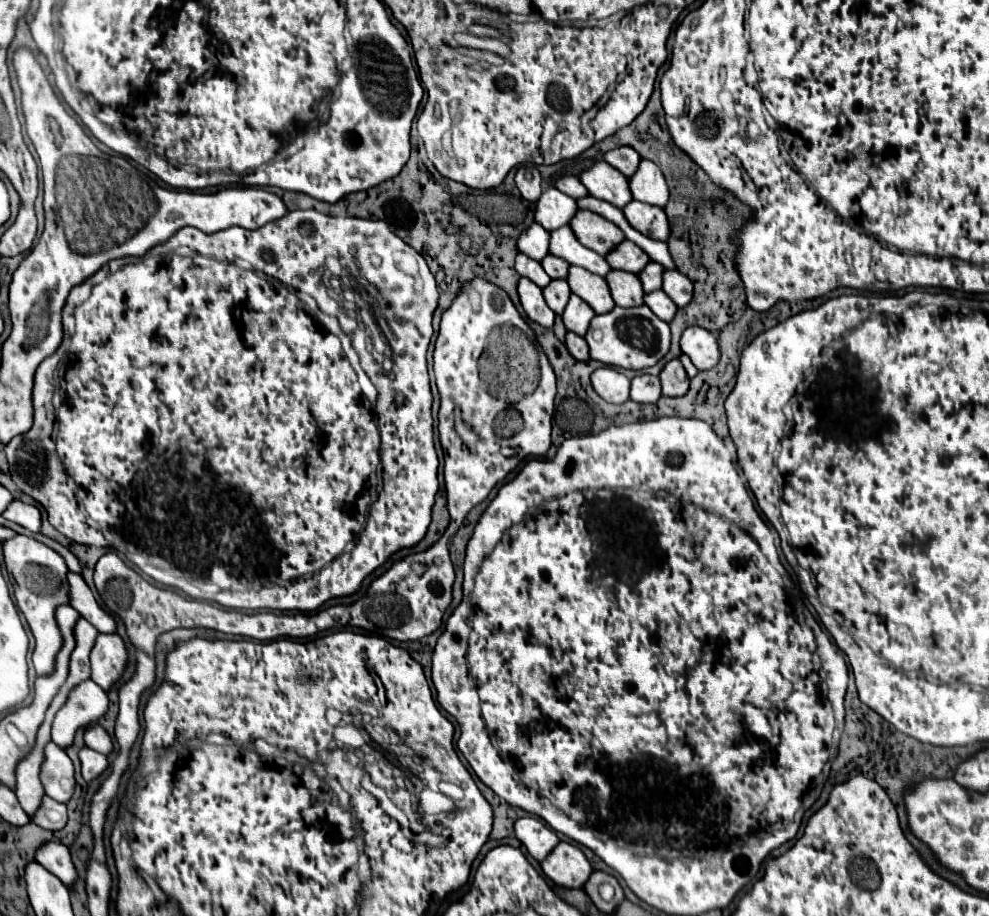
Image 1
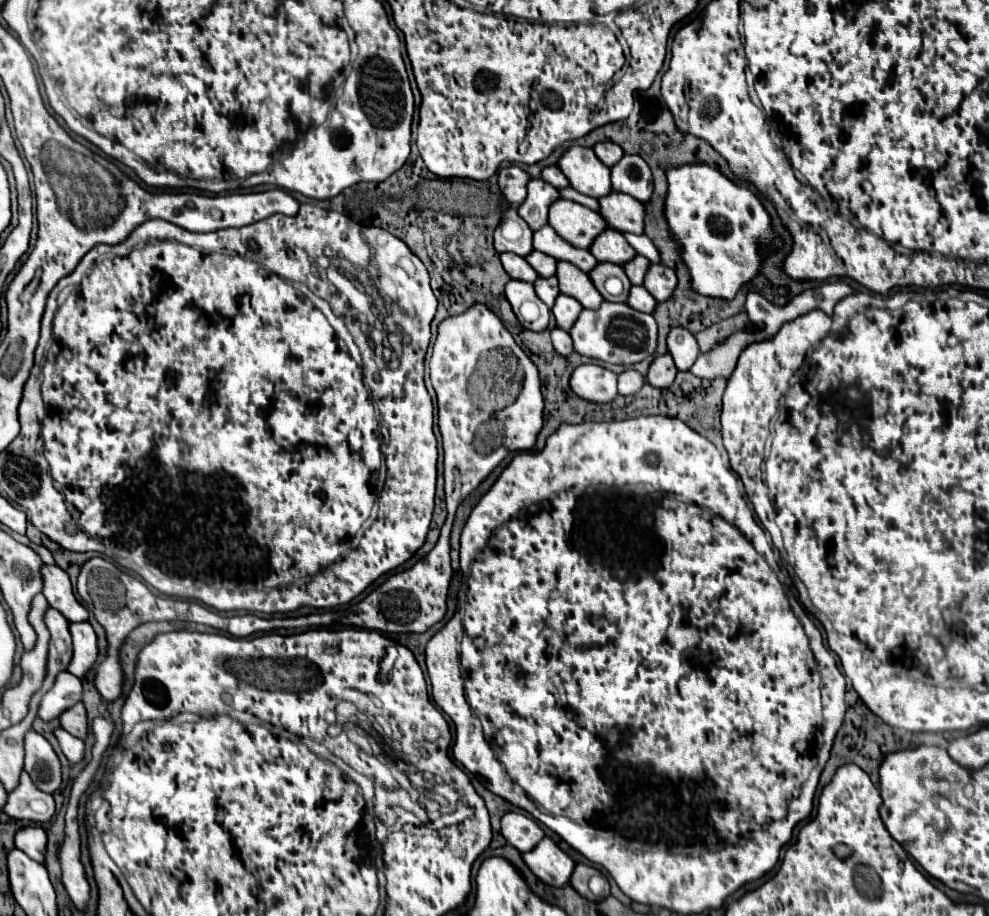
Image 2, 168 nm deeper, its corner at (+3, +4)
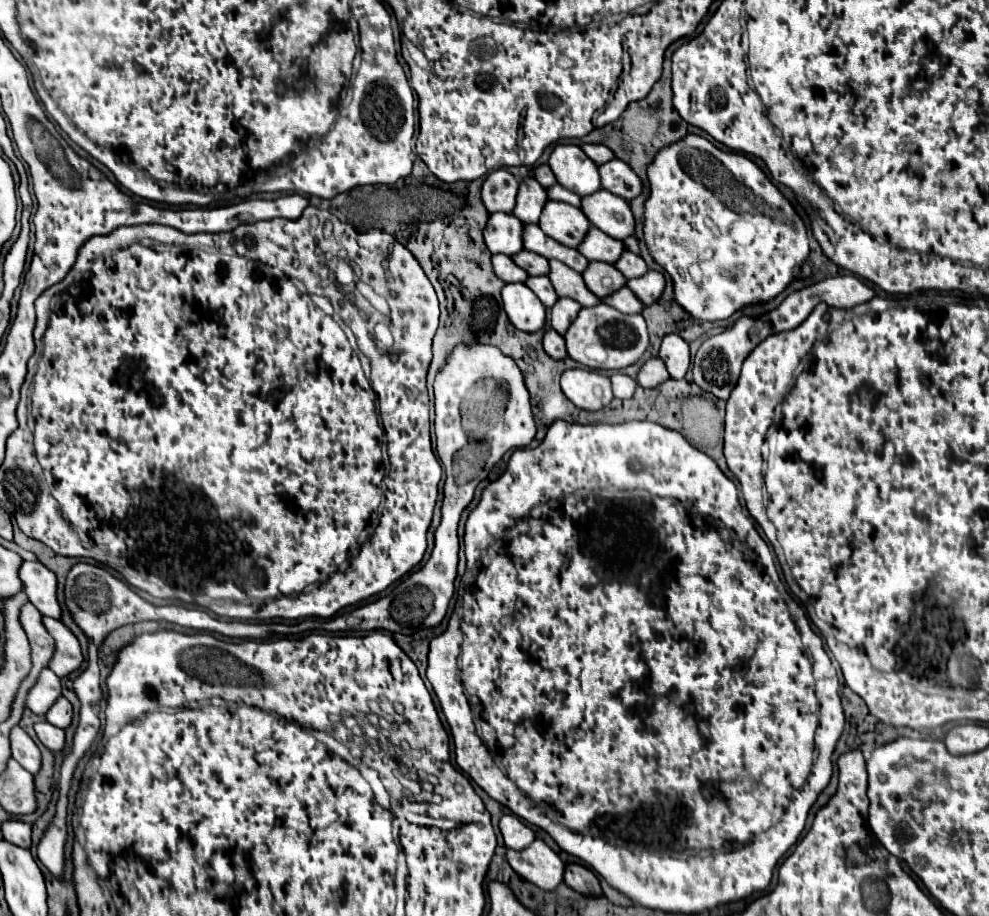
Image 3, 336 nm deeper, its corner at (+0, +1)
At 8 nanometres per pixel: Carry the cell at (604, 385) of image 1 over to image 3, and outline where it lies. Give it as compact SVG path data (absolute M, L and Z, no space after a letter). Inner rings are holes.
M565 370L561 374L563 394L583 410L601 410L613 400L609 378L591 370Z

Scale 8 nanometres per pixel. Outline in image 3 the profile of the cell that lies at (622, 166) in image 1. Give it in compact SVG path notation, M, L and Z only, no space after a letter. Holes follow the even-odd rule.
M583 144L581 148L583 148L583 152L585 152L597 166L599 166L599 164L605 164L605 162L609 162L609 160L615 158L613 152L609 152L609 148L605 148L603 144Z

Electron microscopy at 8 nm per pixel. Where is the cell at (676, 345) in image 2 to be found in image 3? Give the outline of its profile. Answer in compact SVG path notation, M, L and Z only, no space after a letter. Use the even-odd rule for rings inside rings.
M667 334L661 342L659 358L665 362L669 376L673 380L681 380L687 374L687 368L691 362L689 344L677 334Z

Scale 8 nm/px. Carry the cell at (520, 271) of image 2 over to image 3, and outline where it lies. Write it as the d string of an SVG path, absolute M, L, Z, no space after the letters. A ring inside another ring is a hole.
M495 254L491 258L491 264L493 264L493 272L497 278L501 278L503 282L525 282L529 274L525 274L521 268L517 268L513 264L513 260L505 254Z

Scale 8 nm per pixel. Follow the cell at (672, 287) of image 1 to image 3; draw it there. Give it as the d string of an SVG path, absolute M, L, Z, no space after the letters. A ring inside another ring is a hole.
M649 270L645 276L641 278L633 278L633 280L627 280L625 284L645 306L653 304L659 300L659 296L663 294L663 288L665 288L665 278L661 272L655 272L655 270Z

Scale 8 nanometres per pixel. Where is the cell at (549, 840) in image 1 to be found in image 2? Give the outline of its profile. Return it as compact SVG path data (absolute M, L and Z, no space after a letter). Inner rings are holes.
M506 813L502 817L502 835L520 853L532 851L544 839L542 827L522 813Z

